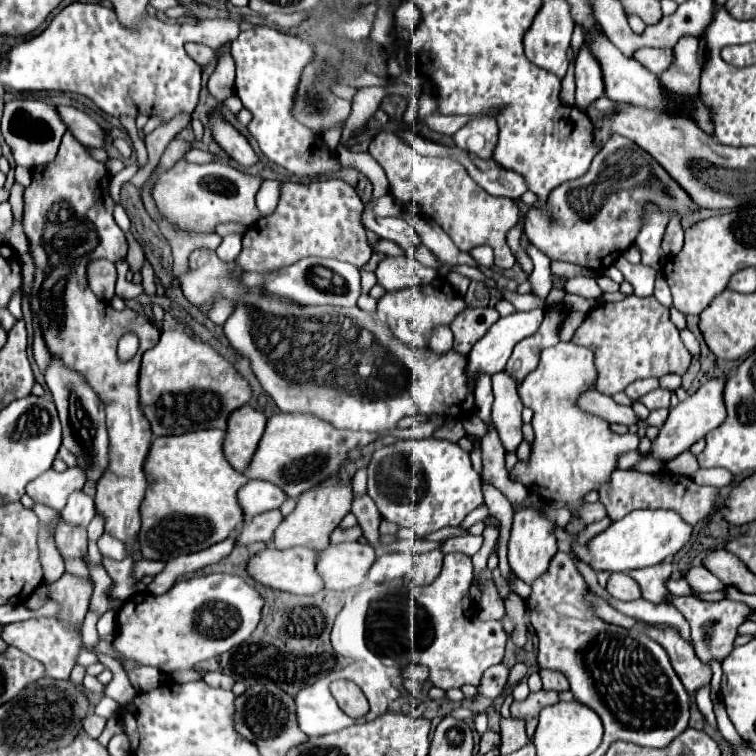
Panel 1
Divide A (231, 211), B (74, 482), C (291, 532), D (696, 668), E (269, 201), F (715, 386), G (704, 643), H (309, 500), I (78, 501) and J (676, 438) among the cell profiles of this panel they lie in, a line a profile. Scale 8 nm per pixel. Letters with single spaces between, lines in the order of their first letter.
A
B
C H
D
E
F J
G
I

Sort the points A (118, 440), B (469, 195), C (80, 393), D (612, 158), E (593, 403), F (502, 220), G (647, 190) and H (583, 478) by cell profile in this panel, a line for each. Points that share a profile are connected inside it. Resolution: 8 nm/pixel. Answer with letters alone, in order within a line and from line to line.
A
B F
C
D G
E
H

